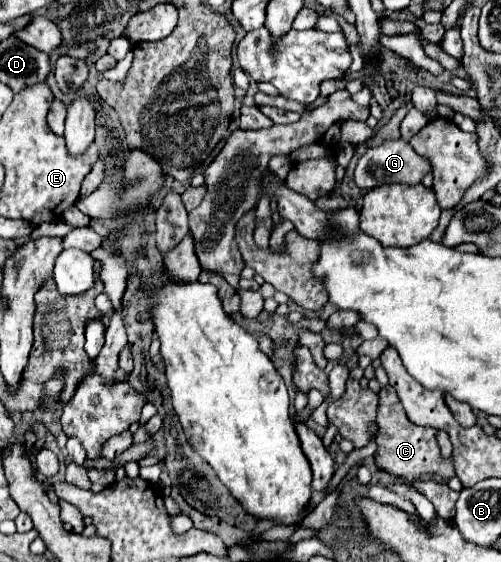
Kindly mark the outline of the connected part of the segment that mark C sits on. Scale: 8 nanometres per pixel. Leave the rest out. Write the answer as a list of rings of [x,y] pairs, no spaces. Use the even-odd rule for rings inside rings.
[[[384,386],[378,392],[378,436],[376,436],[376,444],[378,450],[374,454],[374,464],[378,466],[378,470],[384,470],[396,478],[406,480],[408,484],[420,478],[440,478],[440,480],[450,480],[454,476],[454,468],[450,460],[442,460],[440,458],[440,448],[438,448],[438,440],[436,440],[436,430],[428,428],[428,426],[416,426],[408,420],[400,398],[396,394],[396,390],[392,386]]]

